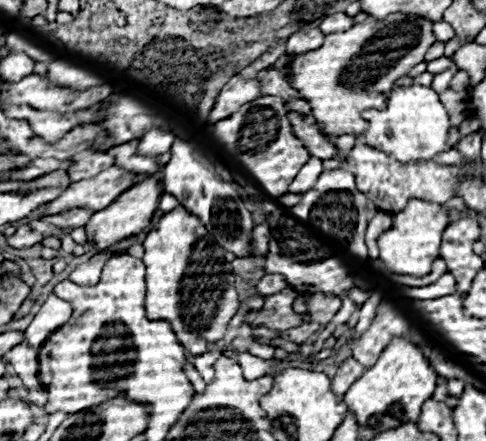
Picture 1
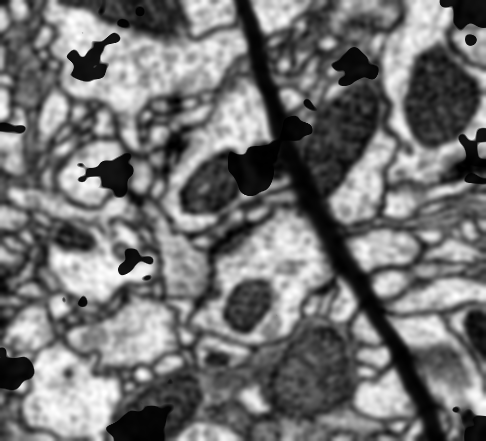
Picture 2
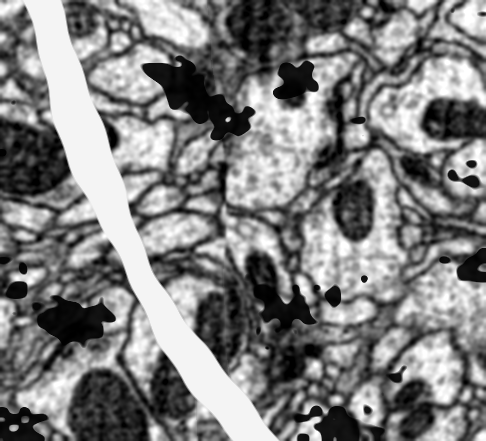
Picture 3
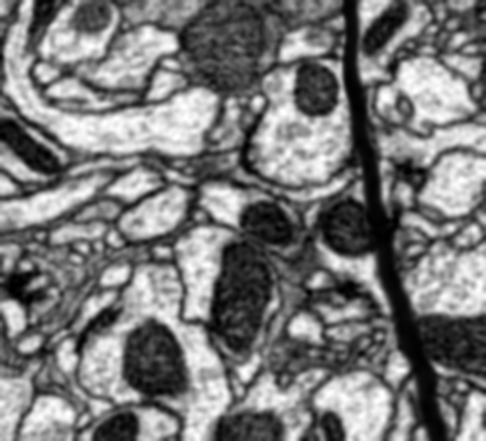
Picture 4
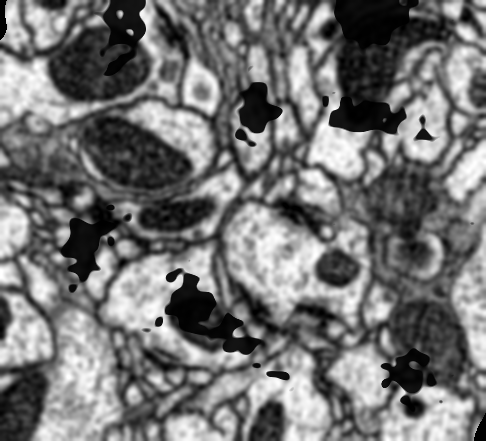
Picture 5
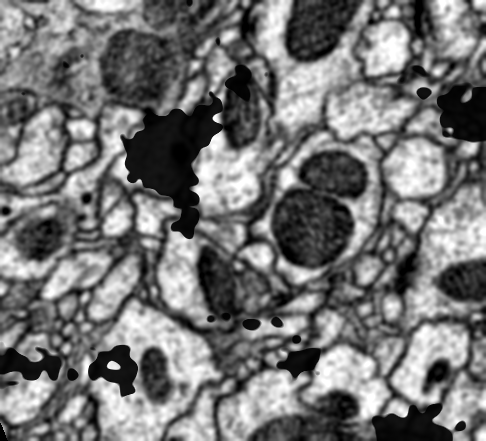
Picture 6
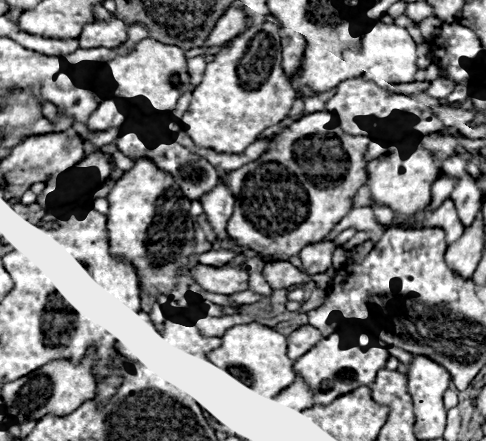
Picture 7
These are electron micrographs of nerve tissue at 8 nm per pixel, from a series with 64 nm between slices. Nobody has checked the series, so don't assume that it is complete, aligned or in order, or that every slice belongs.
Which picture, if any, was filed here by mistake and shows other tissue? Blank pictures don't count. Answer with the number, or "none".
none

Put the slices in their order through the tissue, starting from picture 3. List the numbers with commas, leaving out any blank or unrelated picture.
3, 5, 2, 4, 1, 7, 6

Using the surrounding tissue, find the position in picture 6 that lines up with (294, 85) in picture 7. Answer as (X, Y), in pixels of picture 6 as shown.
(287, 116)

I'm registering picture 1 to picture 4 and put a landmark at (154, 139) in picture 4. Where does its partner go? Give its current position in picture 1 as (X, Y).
(140, 124)

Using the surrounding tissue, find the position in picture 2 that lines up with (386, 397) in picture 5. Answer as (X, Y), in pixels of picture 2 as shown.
(109, 357)

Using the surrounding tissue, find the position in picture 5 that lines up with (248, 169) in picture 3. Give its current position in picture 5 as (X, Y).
(263, 229)

